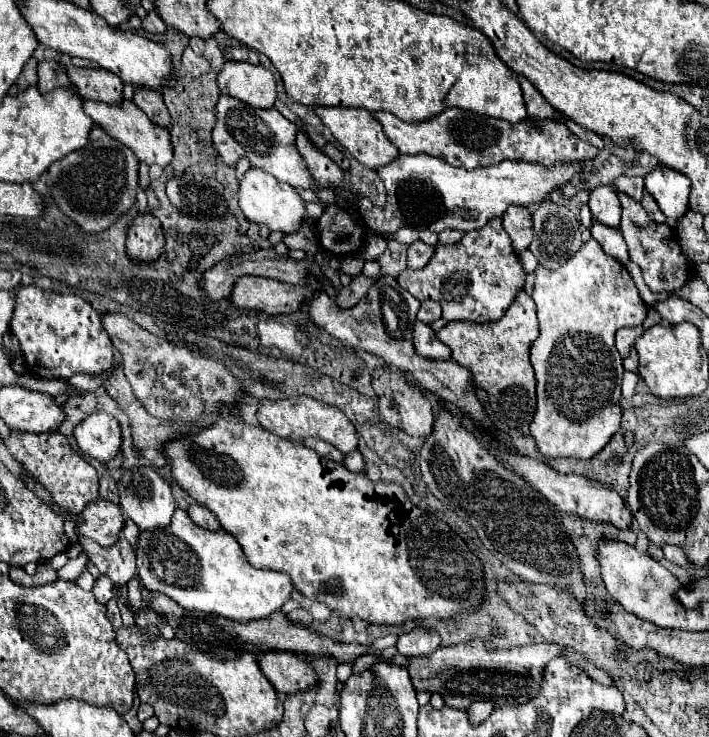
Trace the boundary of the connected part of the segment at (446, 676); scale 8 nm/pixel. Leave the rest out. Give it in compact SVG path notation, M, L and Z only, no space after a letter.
M473 639L467 645L451 645L451 647L439 647L431 655L419 655L419 657L403 657L401 653L395 653L389 663L405 667L409 671L409 677L413 681L413 687L417 691L429 691L439 693L445 699L447 707L455 709L467 709L475 701L489 701L495 707L505 705L517 705L531 701L537 691L541 689L541 677L545 671L545 665L565 655L567 661L575 665L585 665L587 659L561 645L553 643L535 643L527 647L513 647L513 649L495 649L487 651L485 643L481 639Z

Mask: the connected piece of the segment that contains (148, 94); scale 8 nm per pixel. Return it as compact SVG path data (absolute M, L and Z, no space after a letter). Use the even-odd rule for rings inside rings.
M137 89L133 103L137 107L141 107L145 111L145 115L153 123L157 123L159 127L169 127L171 125L171 117L169 117L169 111L165 107L165 101L163 101L161 93L153 93L153 89Z

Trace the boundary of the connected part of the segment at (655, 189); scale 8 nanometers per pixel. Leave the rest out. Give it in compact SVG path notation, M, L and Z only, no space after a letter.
M657 165L645 177L645 189L653 195L659 209L669 219L677 221L685 215L685 209L689 209L691 181L671 167Z

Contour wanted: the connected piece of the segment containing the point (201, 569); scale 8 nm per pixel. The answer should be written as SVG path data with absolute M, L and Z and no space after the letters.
M177 507L171 523L137 535L137 577L151 593L163 593L177 605L191 611L215 613L235 621L265 619L281 609L293 591L293 583L285 573L255 569L231 533L219 529L209 531L191 521L185 509Z

